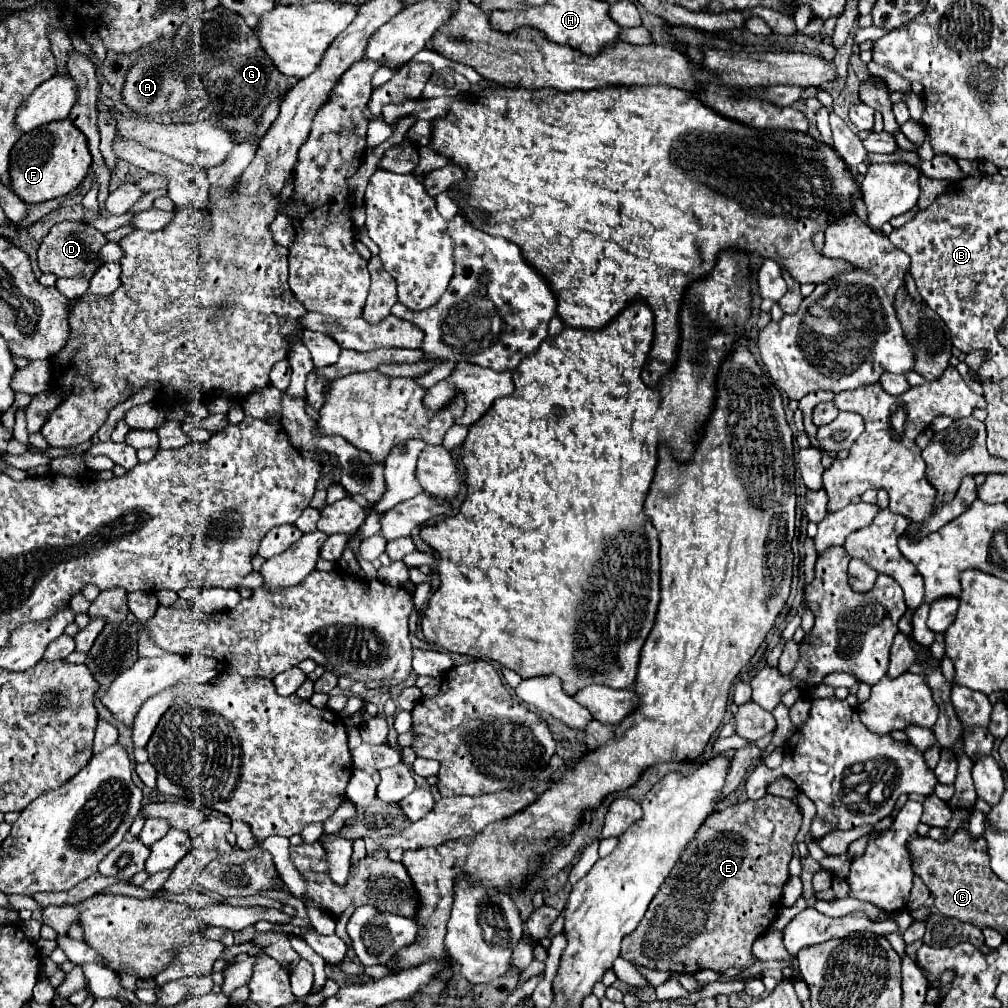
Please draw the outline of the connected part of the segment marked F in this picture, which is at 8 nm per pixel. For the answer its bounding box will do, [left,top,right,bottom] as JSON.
[11,118,91,204]

